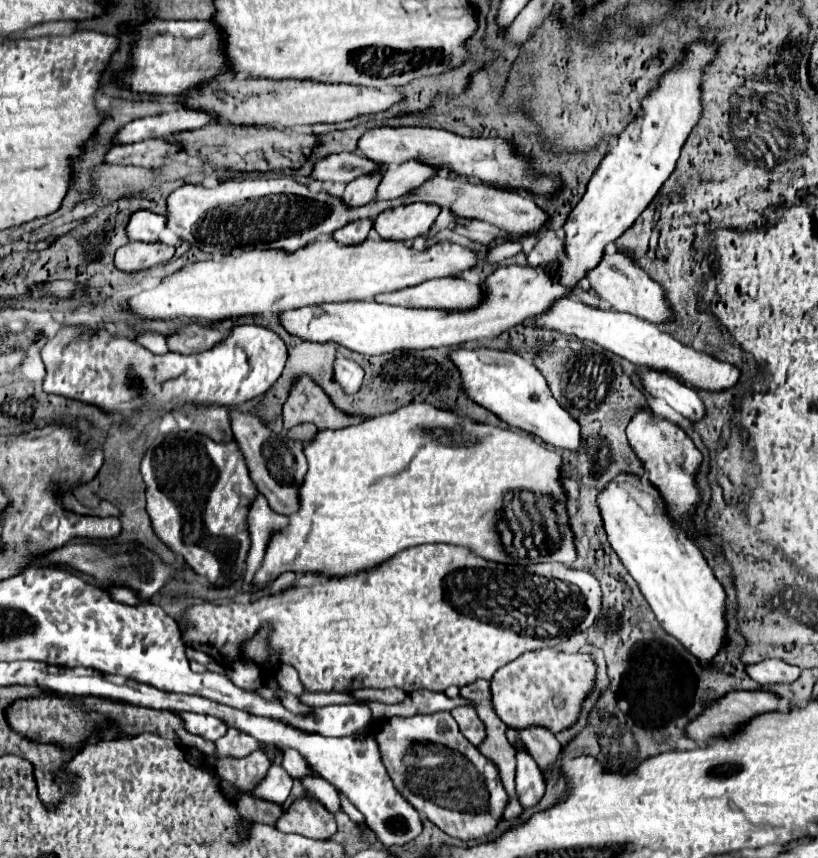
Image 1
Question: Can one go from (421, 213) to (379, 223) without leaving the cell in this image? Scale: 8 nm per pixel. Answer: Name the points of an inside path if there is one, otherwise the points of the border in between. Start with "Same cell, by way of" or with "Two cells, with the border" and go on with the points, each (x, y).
Same cell, by way of (413, 220), (400, 223)

